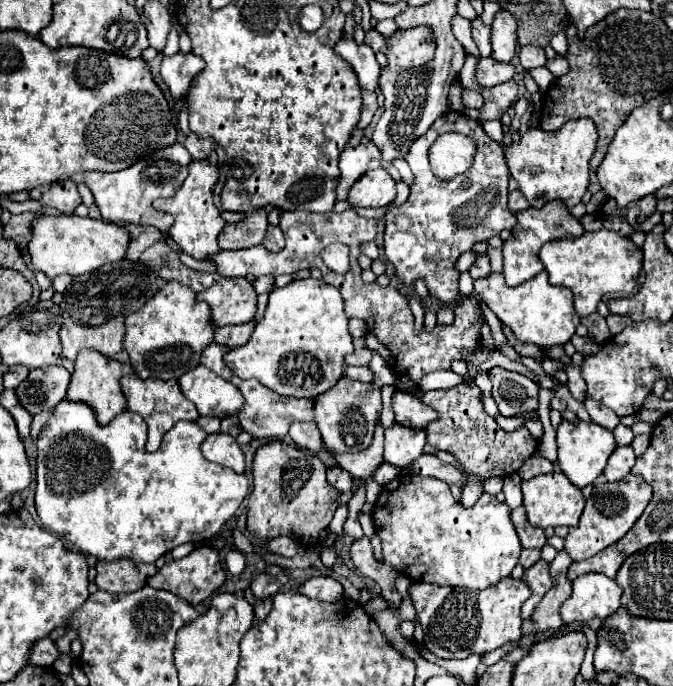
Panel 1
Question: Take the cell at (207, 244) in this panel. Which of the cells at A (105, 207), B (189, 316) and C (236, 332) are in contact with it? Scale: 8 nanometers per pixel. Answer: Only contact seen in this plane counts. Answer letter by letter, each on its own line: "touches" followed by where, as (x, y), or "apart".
A: touches (170, 197)
B: apart
C: apart

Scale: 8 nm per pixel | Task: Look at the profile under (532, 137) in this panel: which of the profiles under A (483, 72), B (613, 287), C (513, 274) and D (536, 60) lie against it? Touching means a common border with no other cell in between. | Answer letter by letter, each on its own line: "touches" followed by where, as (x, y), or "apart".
A: apart
B: apart
C: touches (552, 201)
D: apart

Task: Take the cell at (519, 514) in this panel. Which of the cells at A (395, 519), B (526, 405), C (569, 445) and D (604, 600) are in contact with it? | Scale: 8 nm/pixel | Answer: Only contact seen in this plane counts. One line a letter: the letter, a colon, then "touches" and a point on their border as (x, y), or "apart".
A: touches (515, 529)
B: apart
C: apart
D: apart

